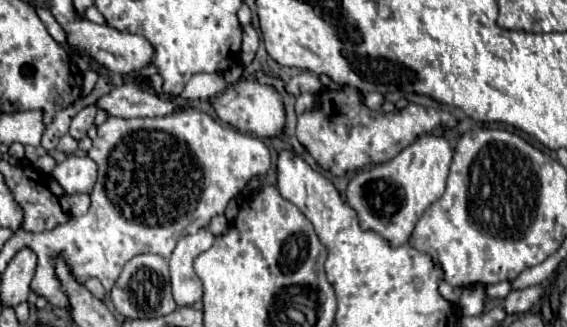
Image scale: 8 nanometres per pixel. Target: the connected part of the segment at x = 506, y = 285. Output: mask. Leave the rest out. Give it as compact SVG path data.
M504 281L504 283L496 283L496 285L488 285L486 293L488 293L488 297L500 297L500 299L504 299L510 293L510 289L512 289L512 283Z

